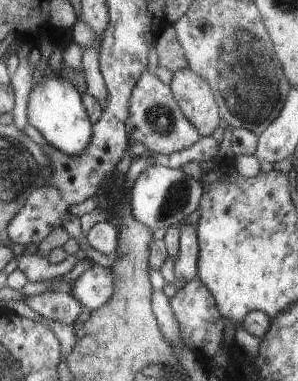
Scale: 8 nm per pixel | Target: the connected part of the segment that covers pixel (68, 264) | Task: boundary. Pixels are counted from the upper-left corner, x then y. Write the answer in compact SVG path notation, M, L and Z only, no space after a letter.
M23 255L21 257L16 257L18 260L18 268L24 271L27 275L28 281L40 282L43 280L51 280L55 277L59 277L73 271L75 265L79 259L77 255L71 255L63 261L53 265L51 261L48 261L48 257L39 257L39 255Z

